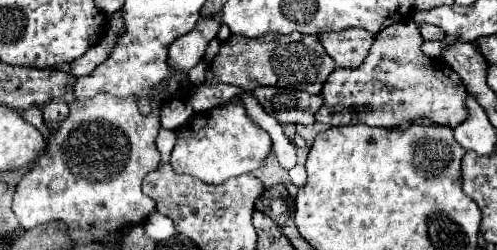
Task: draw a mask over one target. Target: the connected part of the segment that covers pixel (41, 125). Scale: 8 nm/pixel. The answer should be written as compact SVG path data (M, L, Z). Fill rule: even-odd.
M29 109L29 111L21 111L21 115L31 123L31 125L35 125L43 135L45 135L45 139L49 141L49 137L51 137L51 129L45 125L45 121L43 121L43 115L41 115L41 111L39 109Z

